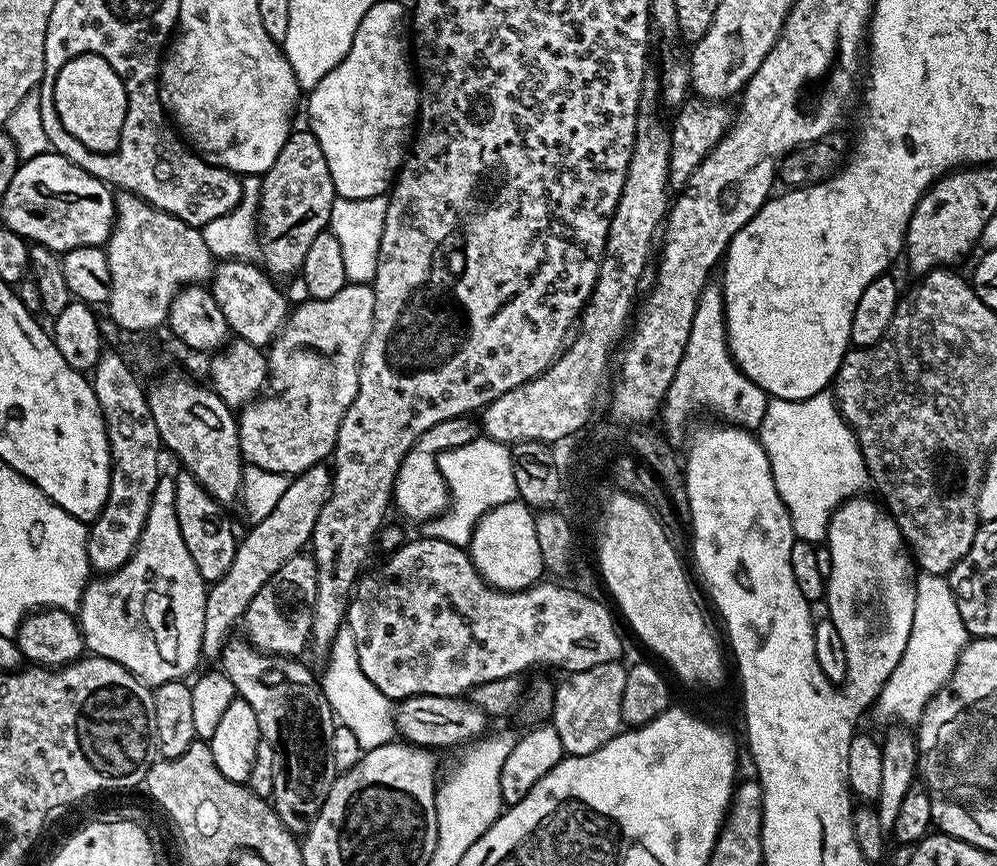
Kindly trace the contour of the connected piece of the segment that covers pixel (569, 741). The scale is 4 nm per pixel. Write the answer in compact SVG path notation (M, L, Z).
M623 663L590 666L590 670L573 672L555 685L556 697L550 723L562 738L565 753L570 756L594 754L621 731L622 690L626 690L628 668Z

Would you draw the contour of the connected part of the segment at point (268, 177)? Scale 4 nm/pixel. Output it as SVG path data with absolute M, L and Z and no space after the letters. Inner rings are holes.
M310 130L293 131L282 146L278 158L274 158L274 166L263 173L264 185L258 188L258 248L264 252L263 267L273 277L288 276L299 273L302 262L306 258L306 250L310 250L310 242L318 238L318 234L328 228L328 219L332 204L338 199L336 187L330 178L330 166L326 166L326 154L322 154L322 146L318 146L318 138Z

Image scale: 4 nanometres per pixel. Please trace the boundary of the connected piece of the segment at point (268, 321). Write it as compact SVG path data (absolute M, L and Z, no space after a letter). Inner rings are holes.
M224 258L213 267L210 291L214 302L226 317L229 333L237 340L245 340L261 346L271 345L284 321L288 319L290 303L276 289L277 281L263 267L255 268L244 258Z

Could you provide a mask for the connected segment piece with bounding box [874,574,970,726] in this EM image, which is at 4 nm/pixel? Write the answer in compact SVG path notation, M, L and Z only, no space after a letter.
M920 574L916 577L916 601L914 602L914 626L910 630L910 642L902 650L898 666L890 674L886 686L876 697L874 712L888 722L912 726L932 700L932 697L947 685L960 652L970 637L958 614L958 602L944 576Z

